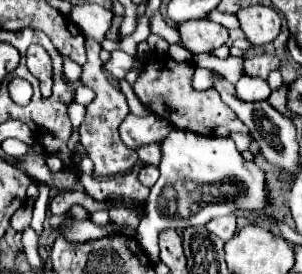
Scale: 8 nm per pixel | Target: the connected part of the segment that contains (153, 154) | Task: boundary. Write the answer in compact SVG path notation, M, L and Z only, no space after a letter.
M157 142L155 144L151 144L151 146L143 146L143 148L139 148L137 150L137 156L139 156L139 160L141 162L145 162L145 164L151 164L151 166L159 166L159 156L161 152L159 152L159 146L157 146Z

